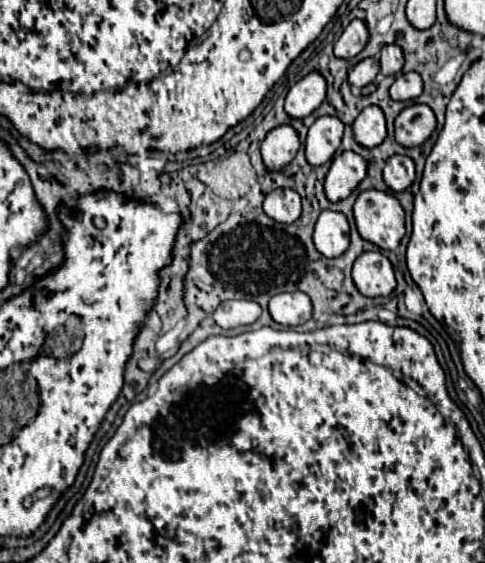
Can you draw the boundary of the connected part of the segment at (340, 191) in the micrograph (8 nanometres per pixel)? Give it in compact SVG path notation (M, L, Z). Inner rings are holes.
M354 151L340 153L338 157L334 157L324 181L324 193L328 201L338 203L346 199L364 177L366 177L366 161Z

